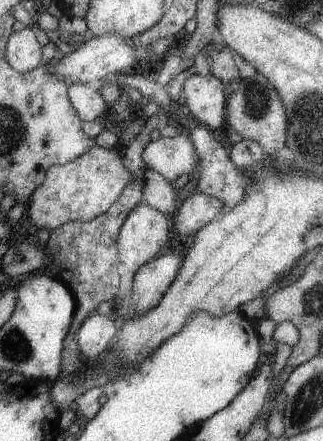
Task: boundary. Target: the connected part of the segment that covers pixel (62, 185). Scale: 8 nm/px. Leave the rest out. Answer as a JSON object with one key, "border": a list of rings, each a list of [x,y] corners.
{"border":[[[94,145],[78,158],[66,164],[52,166],[27,203],[26,211],[30,223],[37,230],[45,228],[51,231],[69,220],[92,220],[105,212],[131,180],[129,170],[123,166],[124,150],[125,148],[117,145],[109,149]]]}

